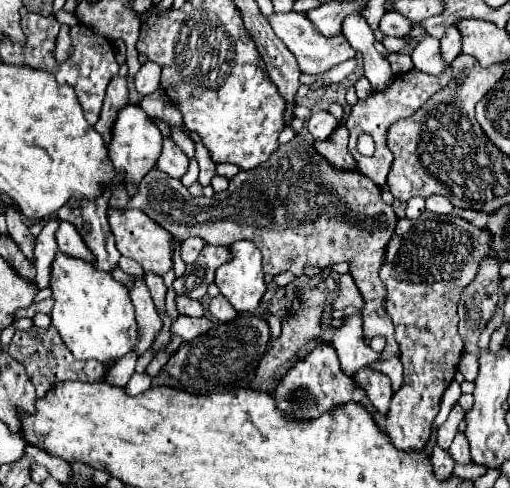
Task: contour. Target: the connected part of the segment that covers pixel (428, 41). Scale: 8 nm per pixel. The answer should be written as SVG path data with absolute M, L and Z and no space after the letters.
M425 36L417 42L415 50L411 52L411 62L417 70L427 74L439 74L447 66L439 54L439 40L433 36Z

